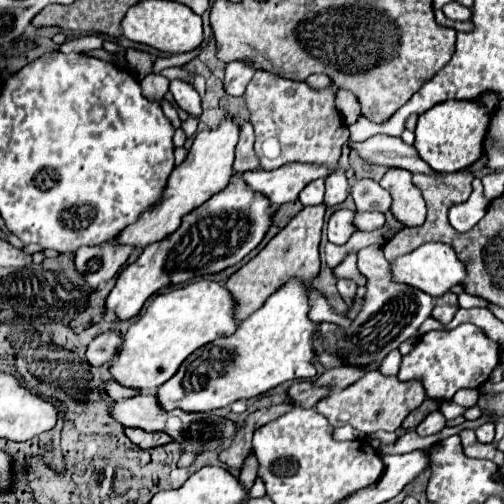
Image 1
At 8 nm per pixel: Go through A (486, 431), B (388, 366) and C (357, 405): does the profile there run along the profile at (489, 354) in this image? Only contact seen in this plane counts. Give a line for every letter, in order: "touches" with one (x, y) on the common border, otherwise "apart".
A: apart
B: touches (399, 365)
C: touches (412, 382)

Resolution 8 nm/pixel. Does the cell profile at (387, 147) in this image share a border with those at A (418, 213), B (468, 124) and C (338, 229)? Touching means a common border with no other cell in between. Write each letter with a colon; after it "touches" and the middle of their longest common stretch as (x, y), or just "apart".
A: touches (401, 168)
B: touches (423, 159)
C: apart

